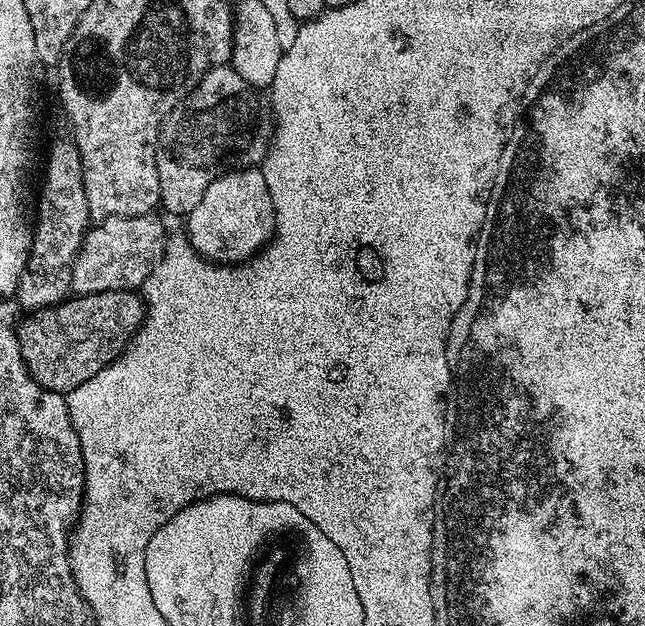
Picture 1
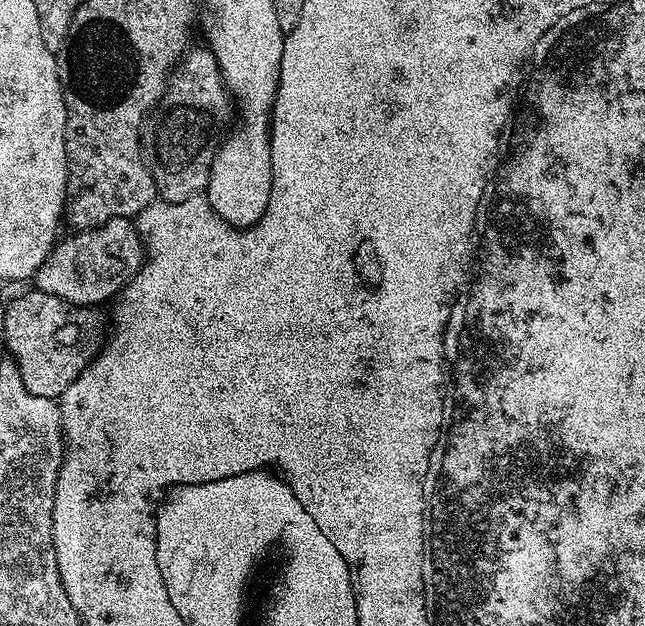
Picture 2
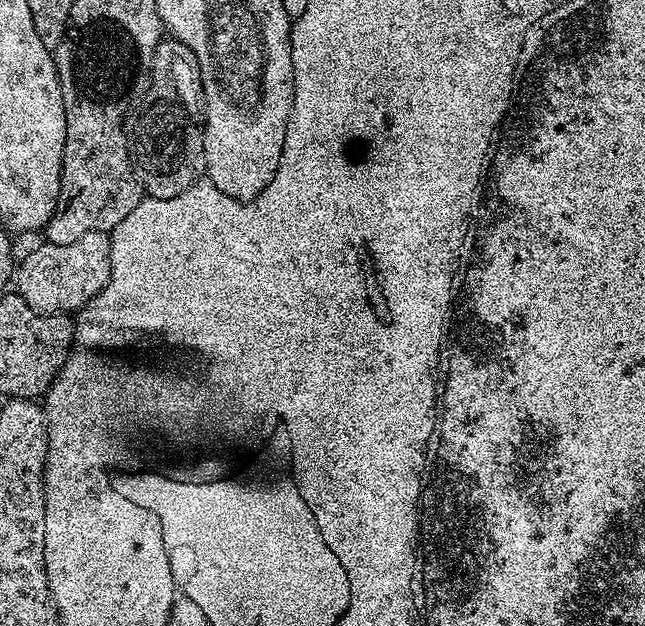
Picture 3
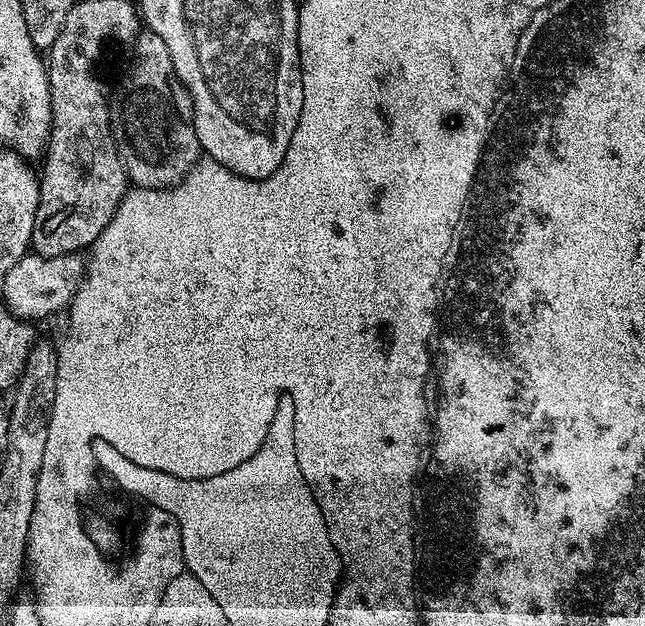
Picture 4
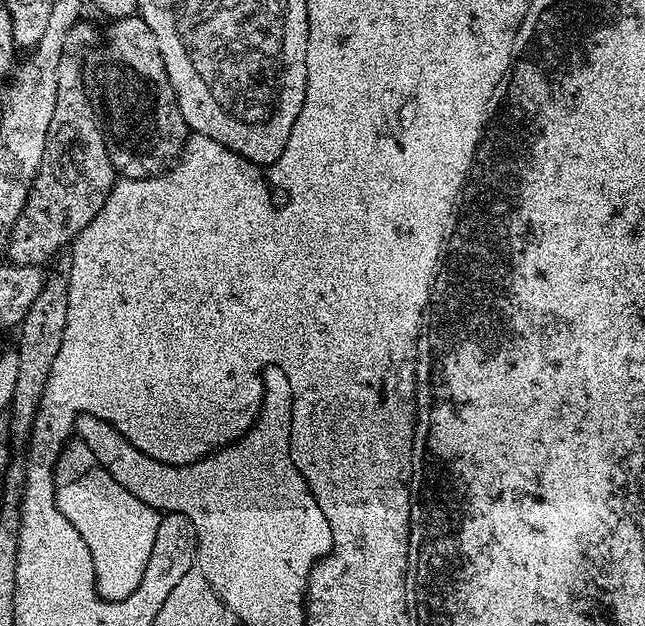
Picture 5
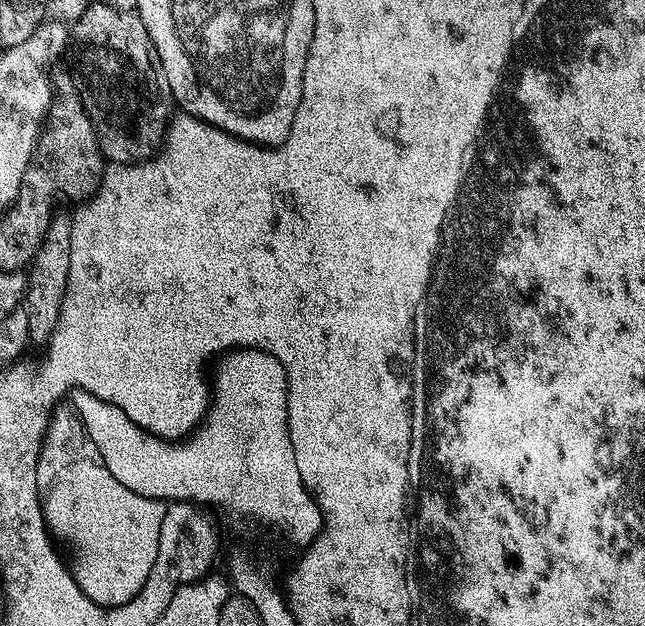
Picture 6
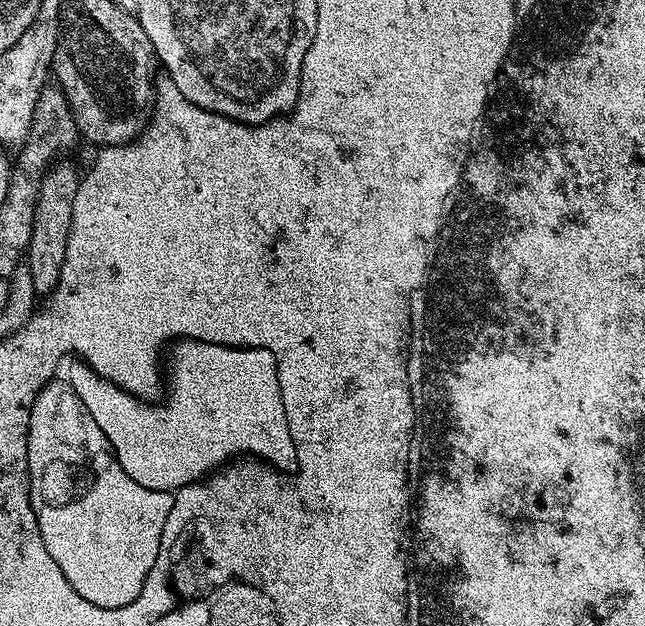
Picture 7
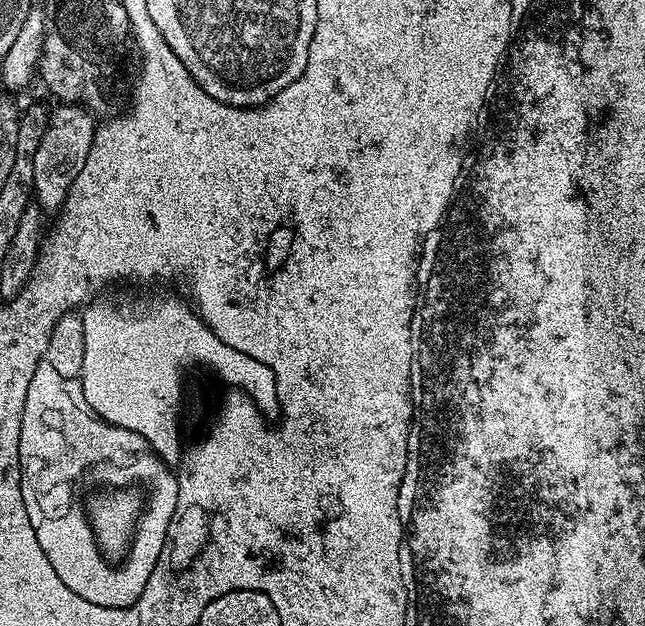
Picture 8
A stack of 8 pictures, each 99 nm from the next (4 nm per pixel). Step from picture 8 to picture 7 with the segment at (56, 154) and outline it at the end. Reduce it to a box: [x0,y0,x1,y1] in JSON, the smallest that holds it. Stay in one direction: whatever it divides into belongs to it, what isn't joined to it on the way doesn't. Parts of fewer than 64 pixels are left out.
[26,163,81,298]

